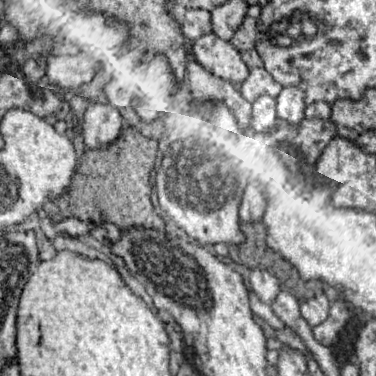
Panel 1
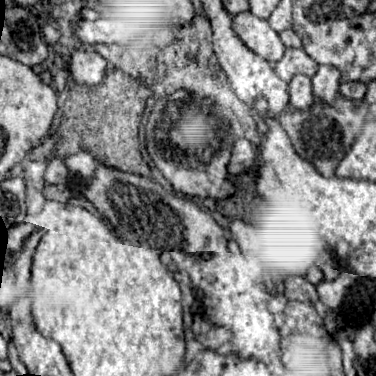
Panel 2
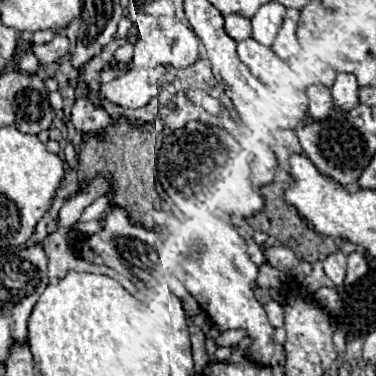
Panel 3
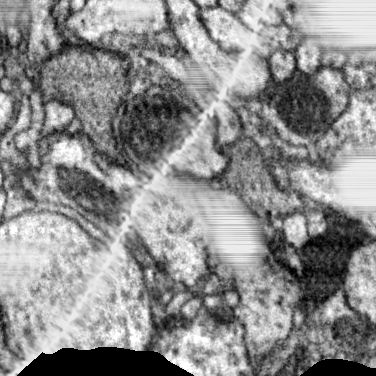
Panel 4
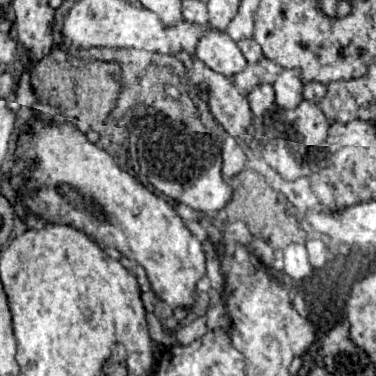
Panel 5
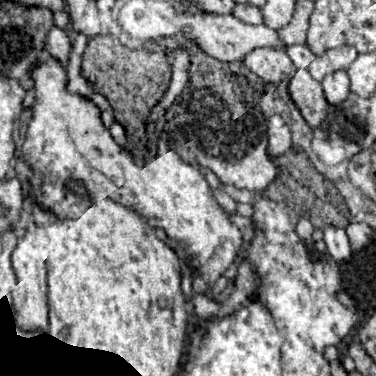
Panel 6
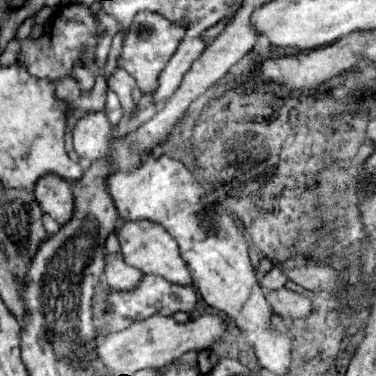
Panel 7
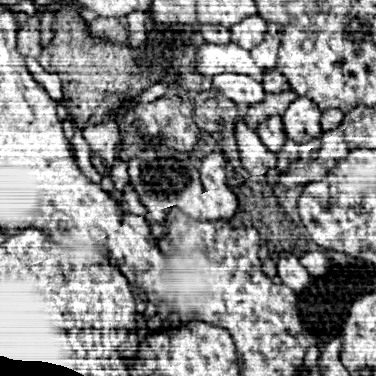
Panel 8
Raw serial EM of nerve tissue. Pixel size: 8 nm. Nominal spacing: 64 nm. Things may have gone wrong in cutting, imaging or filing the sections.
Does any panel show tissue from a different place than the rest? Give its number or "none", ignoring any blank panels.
7

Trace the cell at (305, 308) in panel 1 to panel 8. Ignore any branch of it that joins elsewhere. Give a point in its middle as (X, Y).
(294, 275)

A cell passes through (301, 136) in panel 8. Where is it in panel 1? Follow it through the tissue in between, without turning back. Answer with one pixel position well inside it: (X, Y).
(289, 102)

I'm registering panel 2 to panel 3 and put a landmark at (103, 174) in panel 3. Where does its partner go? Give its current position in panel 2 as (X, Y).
(91, 109)

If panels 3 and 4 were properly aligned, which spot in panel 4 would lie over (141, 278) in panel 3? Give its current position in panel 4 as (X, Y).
(94, 215)

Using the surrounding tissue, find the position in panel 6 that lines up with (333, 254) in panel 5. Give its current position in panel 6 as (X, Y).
(372, 239)

